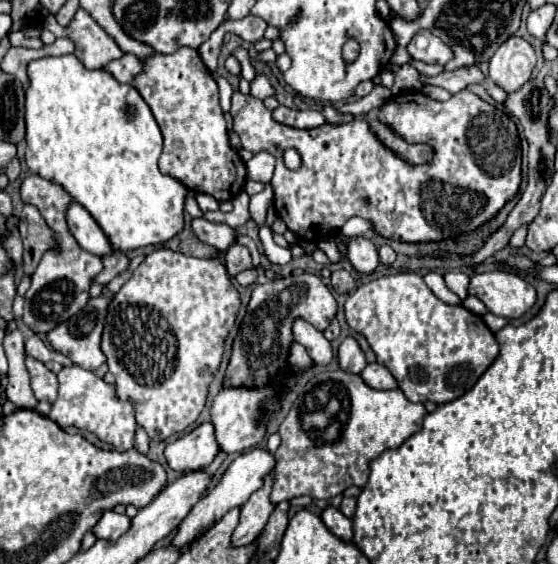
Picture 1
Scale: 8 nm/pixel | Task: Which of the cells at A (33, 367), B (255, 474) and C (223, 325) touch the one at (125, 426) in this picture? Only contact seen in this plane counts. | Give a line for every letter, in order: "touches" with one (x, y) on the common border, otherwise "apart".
A: touches (57, 390)
B: apart
C: touches (128, 401)

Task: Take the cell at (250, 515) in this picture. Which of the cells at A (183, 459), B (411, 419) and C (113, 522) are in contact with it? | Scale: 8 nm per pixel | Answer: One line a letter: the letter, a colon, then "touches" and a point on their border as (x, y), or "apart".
A: apart
B: touches (271, 488)
C: apart

